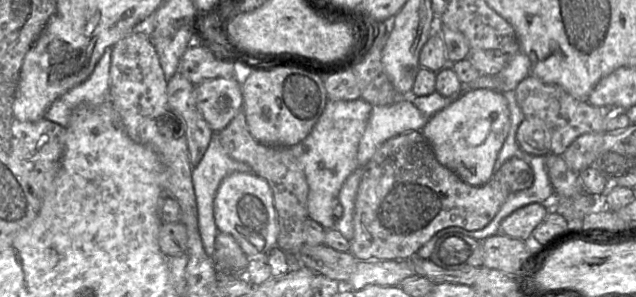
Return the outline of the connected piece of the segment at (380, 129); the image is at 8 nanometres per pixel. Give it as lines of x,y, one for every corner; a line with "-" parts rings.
411,99
391,105
374,105
359,142
358,166
363,167
385,141
409,131
421,131
429,118

